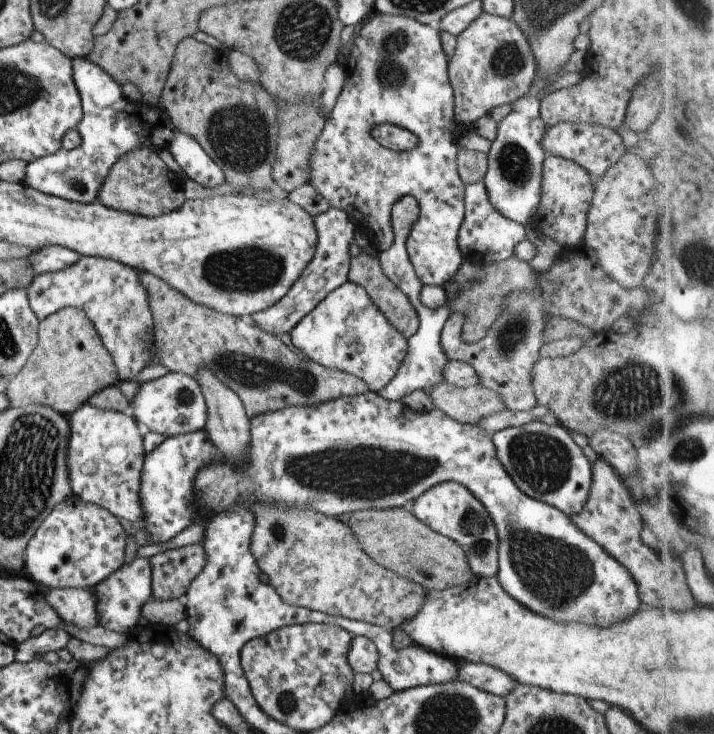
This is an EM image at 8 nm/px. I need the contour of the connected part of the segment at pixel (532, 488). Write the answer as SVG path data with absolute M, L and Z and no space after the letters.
M542 421L508 427L493 434L498 460L514 484L529 497L559 508L572 516L586 504L593 468L582 448L562 425L546 425Z

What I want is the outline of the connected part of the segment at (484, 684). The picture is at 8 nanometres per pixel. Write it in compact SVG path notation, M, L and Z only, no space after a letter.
M462 663L459 668L459 678L490 694L506 698L516 687L518 682L502 672L500 668L488 666L488 664Z

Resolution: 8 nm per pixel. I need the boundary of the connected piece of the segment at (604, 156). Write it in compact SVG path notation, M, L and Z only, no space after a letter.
M561 122L549 127L543 138L543 147L548 156L572 159L583 166L589 172L593 186L627 152L623 147L622 137L615 128L588 123Z

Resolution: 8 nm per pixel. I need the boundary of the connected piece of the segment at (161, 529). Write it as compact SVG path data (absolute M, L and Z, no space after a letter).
M205 431L168 437L145 454L139 490L143 522L137 528L144 527L149 532L151 544L166 544L186 526L194 523L195 474L214 457L218 457L217 448Z

